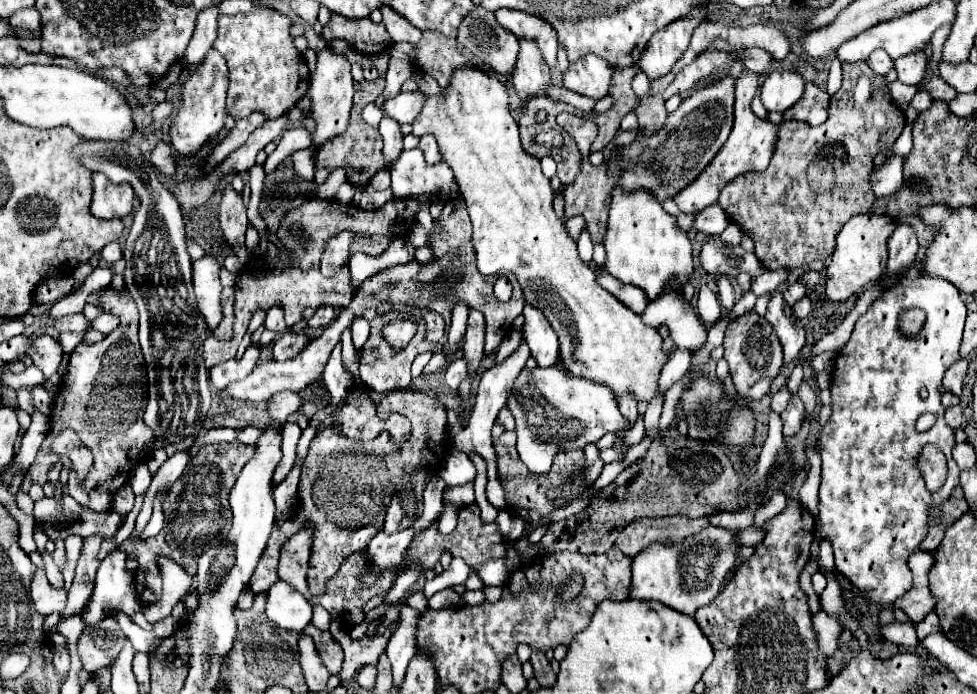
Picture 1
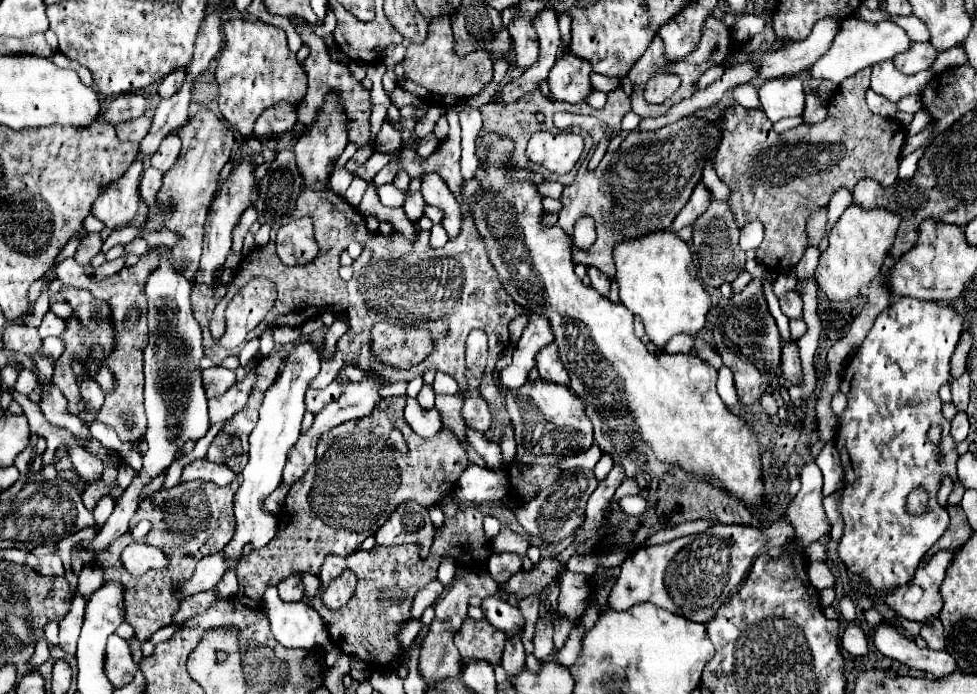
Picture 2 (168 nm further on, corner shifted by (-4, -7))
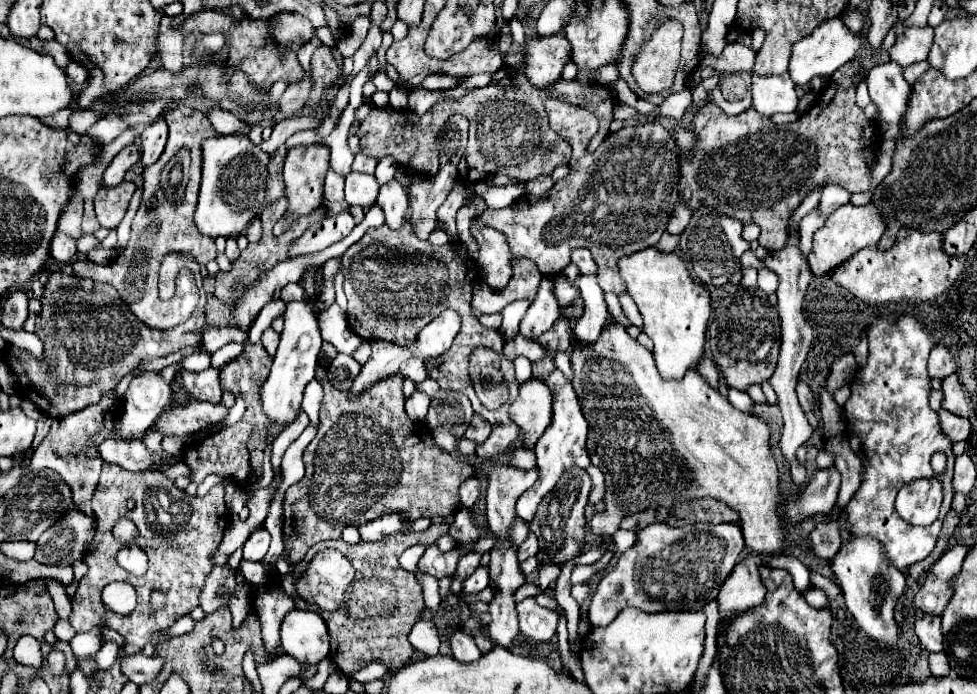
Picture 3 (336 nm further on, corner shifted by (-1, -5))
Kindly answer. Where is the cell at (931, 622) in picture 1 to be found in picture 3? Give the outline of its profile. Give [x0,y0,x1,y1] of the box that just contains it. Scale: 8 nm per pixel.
[915,615,943,651]

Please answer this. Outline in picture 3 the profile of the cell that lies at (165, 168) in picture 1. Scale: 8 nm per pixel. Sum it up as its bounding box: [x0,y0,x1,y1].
[139,119,167,165]

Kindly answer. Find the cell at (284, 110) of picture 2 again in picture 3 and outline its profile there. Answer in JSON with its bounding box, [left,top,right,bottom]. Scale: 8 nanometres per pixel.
[279,75,313,117]

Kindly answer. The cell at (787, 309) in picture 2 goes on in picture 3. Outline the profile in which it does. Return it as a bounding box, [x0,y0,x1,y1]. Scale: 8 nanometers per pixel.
[759,269,777,295]

